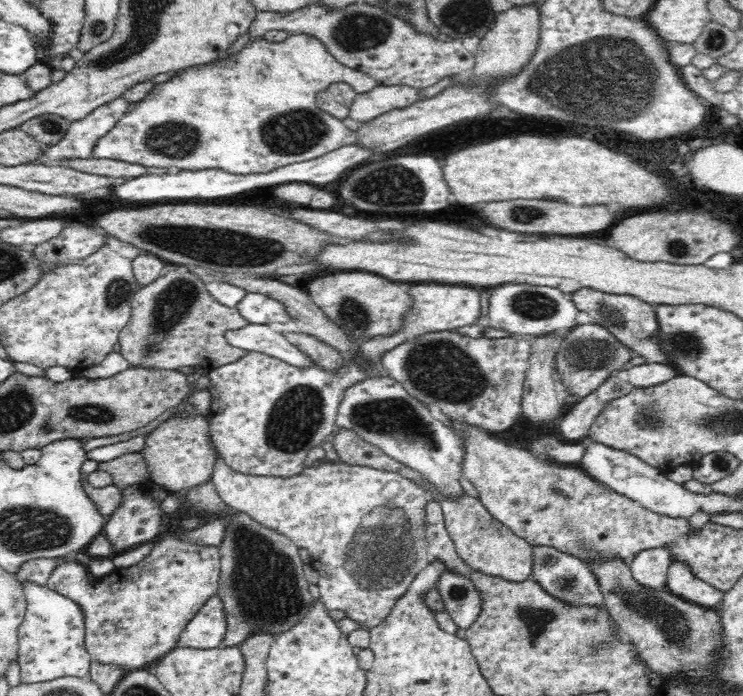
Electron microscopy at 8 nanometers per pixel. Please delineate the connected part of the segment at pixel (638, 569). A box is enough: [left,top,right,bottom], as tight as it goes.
[629,548,670,591]

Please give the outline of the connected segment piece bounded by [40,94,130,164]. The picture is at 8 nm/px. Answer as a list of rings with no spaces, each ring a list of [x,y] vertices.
[[[122,94],[84,118],[73,121],[58,144],[44,146],[45,156],[40,162],[53,164],[62,158],[90,158],[96,141],[114,128],[129,104]]]

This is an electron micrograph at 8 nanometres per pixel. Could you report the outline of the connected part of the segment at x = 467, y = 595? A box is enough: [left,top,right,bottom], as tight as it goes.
[435,571,483,629]

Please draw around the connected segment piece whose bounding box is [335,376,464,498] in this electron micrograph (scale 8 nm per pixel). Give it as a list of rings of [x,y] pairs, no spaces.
[[[372,377],[360,382],[354,382],[345,389],[344,400],[340,402],[335,424],[342,428],[348,428],[361,436],[366,442],[377,444],[388,456],[398,462],[417,470],[427,478],[431,484],[444,496],[456,498],[462,492],[460,478],[462,474],[462,458],[464,458],[464,445],[460,441],[460,435],[444,425],[440,420],[432,416],[425,404],[422,404],[414,396],[392,377]]]

